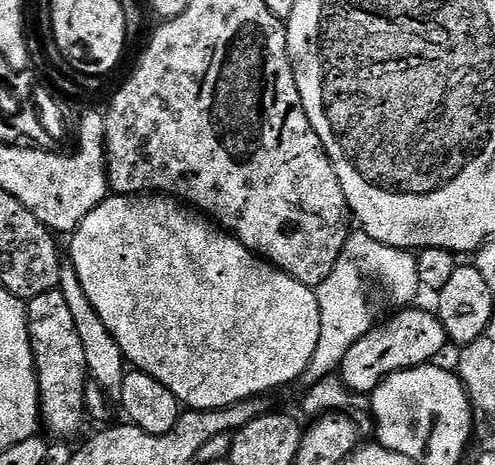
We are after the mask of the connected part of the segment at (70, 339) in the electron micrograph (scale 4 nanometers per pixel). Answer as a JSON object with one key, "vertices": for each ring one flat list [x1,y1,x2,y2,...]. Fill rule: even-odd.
{"vertices":[[52,291,45,295,37,295,26,302,27,330,31,336,31,354,35,360,35,378,39,384,39,412,41,425,52,438,71,439,83,429,83,421,88,420,85,391,89,374,85,363,85,351,81,347,81,339,77,336,77,327,73,327,73,314,69,312,69,303,65,303,65,295]]}

